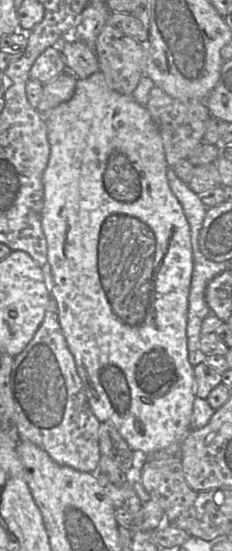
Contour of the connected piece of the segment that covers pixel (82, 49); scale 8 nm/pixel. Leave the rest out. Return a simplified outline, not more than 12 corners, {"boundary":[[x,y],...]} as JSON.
{"boundary":[[80,41],[60,52],[66,69],[79,79],[100,70],[96,52]]}

